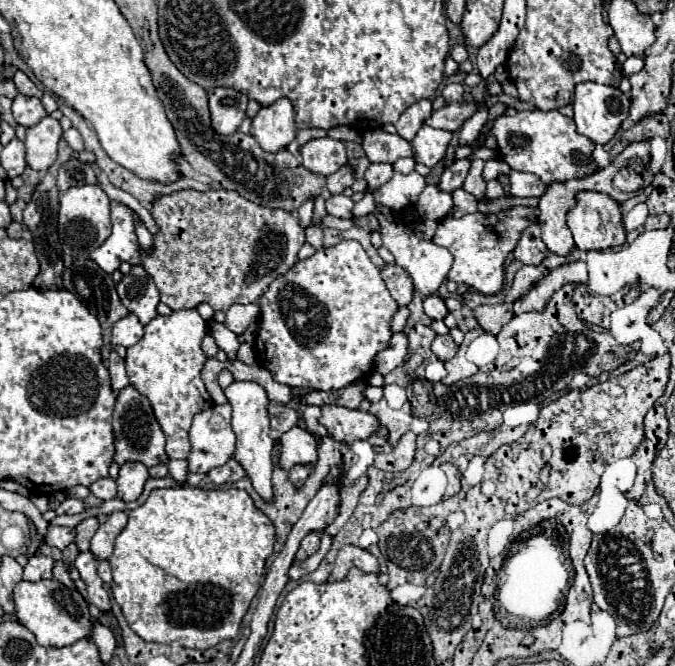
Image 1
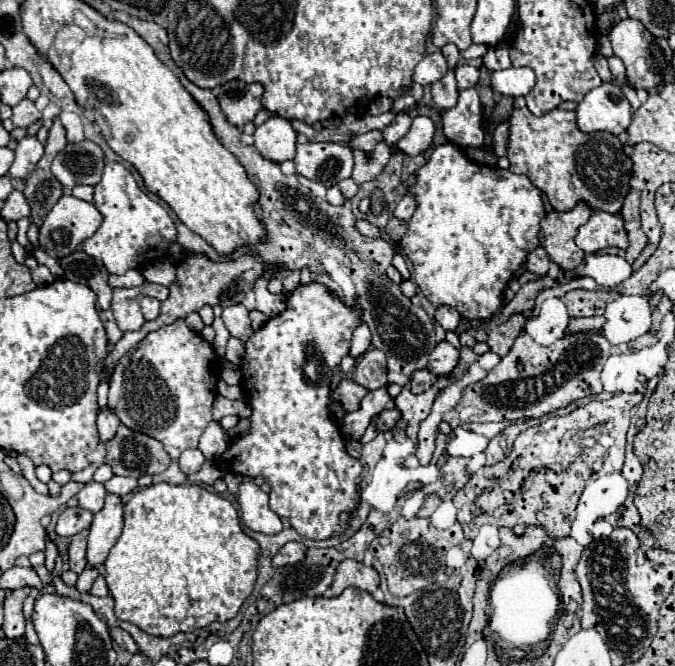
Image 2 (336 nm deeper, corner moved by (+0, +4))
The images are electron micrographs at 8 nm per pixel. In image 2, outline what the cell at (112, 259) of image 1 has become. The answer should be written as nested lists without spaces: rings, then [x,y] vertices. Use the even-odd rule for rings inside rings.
[[[105,163],[101,181],[95,185],[95,207],[101,211],[103,223],[93,237],[81,243],[81,249],[103,261],[109,273],[123,275],[129,269],[141,269],[163,259],[169,243],[175,241],[177,231],[169,213],[139,189],[131,171],[121,163]]]

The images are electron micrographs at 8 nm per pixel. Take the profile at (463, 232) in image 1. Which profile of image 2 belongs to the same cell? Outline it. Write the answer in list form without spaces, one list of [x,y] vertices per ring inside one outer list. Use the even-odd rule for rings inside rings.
[[[453,143],[439,145],[415,175],[417,183],[409,191],[417,197],[417,211],[401,239],[403,253],[413,263],[415,283],[433,305],[449,305],[467,319],[489,319],[503,305],[503,291],[513,271],[539,245],[539,221],[545,217],[541,191],[525,175],[469,161]]]

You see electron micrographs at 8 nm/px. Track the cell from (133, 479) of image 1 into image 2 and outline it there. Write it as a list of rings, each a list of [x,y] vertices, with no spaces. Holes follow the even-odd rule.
[[[109,493],[105,499],[105,507],[95,513],[89,539],[87,539],[87,563],[93,567],[101,567],[107,559],[109,549],[117,541],[123,529],[123,501],[119,495]]]

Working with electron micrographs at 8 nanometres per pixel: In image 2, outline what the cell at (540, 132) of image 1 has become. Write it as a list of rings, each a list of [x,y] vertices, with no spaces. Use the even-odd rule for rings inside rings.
[[[527,107],[513,109],[509,117],[507,159],[511,173],[527,175],[539,187],[555,211],[569,211],[579,199],[587,201],[591,209],[619,213],[623,199],[629,191],[631,161],[623,153],[621,141],[611,133],[581,133],[575,123],[573,111],[553,109],[535,117]]]

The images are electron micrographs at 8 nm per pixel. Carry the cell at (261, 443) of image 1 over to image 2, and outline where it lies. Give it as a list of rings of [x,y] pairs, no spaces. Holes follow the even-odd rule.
[[[243,475],[243,481],[237,493],[237,501],[241,507],[241,519],[249,529],[261,531],[267,535],[281,531],[283,527],[281,517],[275,511],[271,511],[269,495],[261,491],[259,485],[253,483],[253,477]]]

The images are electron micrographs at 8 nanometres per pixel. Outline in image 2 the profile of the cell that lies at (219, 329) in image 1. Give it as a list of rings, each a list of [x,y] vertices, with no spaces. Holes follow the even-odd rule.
[[[211,421],[205,429],[205,433],[199,439],[199,449],[205,455],[207,461],[217,461],[229,445],[229,437],[225,435],[219,421]]]

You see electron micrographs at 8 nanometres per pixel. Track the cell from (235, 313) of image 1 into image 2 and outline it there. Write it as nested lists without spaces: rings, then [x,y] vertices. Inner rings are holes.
[[[233,305],[223,309],[223,323],[229,329],[229,333],[237,339],[247,339],[253,329],[249,321],[249,311],[243,305]]]

